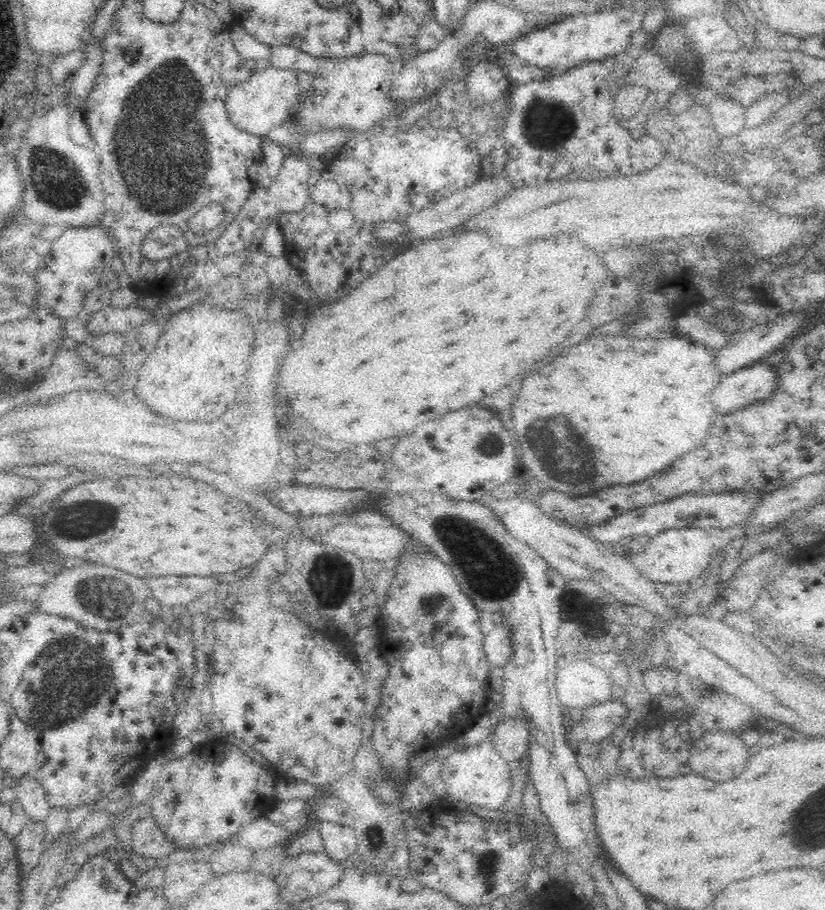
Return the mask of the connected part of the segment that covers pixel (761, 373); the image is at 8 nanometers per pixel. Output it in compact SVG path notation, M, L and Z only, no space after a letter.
M765 359L725 375L714 390L714 404L720 414L732 414L756 401L769 399L777 387L773 359Z

